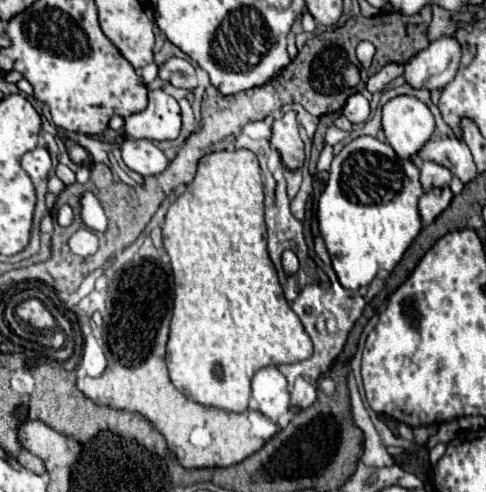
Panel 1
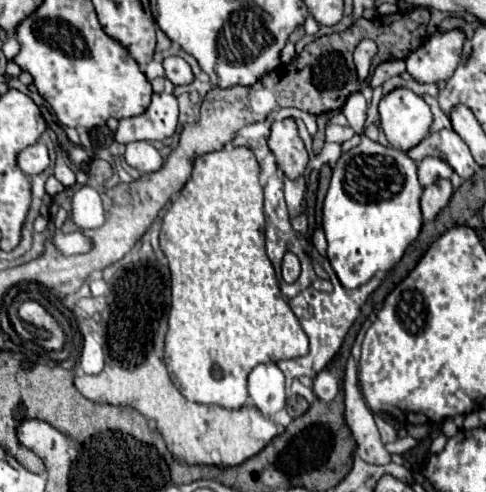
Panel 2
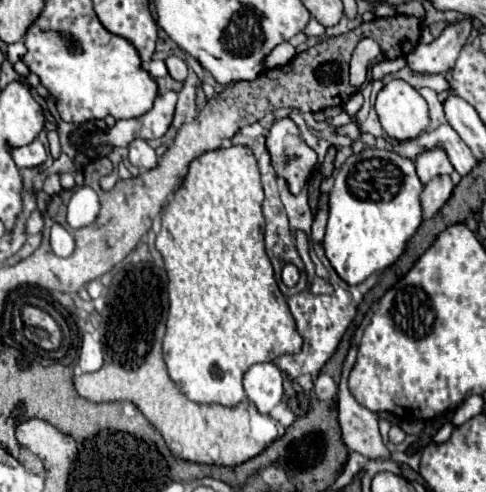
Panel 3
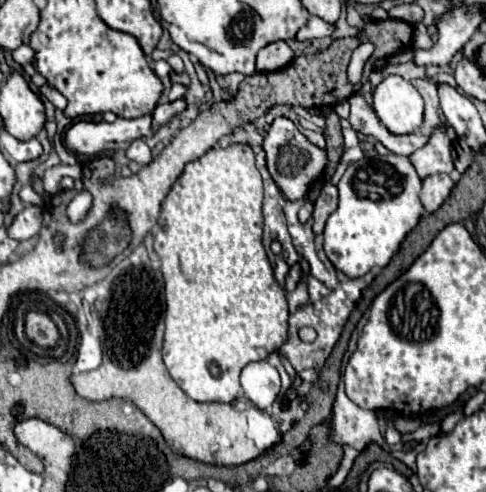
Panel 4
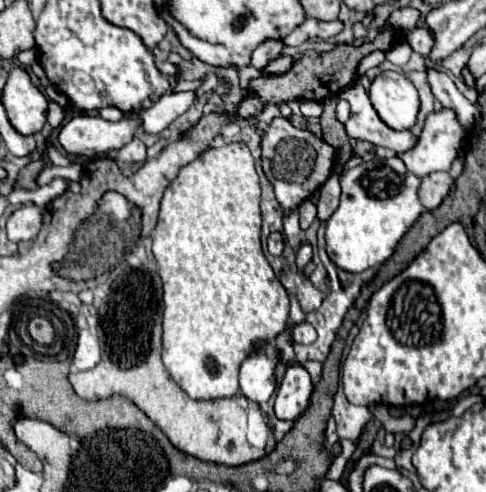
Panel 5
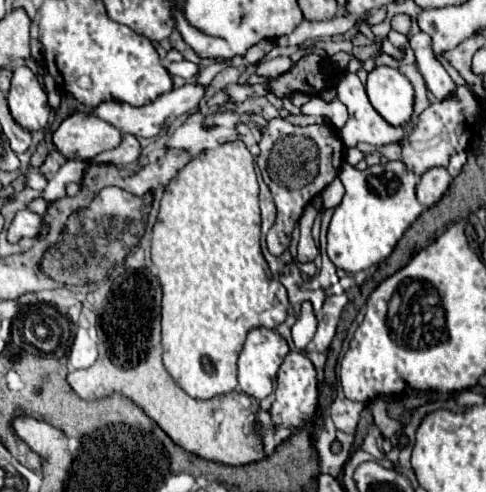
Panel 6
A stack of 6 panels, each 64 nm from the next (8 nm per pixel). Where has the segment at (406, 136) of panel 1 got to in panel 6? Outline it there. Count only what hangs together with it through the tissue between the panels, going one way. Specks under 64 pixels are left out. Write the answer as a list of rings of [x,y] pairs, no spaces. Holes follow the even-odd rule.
[[[376,66],[368,72],[366,92],[374,110],[392,126],[404,126],[410,120],[414,88],[400,70]]]

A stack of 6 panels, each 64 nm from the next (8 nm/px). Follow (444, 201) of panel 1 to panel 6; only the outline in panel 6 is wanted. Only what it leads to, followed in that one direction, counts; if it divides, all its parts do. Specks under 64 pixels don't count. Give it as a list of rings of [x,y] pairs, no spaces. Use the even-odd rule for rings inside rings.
[[[430,168],[420,176],[420,182],[416,186],[416,196],[424,208],[436,204],[440,196],[446,192],[448,184],[452,182],[452,176],[446,172],[446,168]]]

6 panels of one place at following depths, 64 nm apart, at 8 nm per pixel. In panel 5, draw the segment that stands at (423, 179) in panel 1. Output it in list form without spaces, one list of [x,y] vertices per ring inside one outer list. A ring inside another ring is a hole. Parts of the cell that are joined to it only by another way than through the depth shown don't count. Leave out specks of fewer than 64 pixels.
[[[440,108],[440,110],[434,110],[426,116],[426,122],[424,122],[424,128],[418,136],[418,142],[414,148],[406,150],[402,154],[402,162],[406,164],[406,168],[416,174],[416,176],[426,176],[430,172],[438,172],[438,170],[450,170],[452,166],[452,160],[462,152],[462,148],[466,146],[466,140],[468,140],[468,130],[458,122],[458,118],[454,116],[454,110],[450,108]]]

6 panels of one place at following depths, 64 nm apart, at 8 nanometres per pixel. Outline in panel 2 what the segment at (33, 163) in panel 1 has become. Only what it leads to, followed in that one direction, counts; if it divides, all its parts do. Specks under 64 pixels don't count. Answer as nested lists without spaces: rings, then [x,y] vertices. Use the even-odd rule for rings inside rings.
[[[36,142],[32,148],[26,148],[18,154],[18,166],[26,174],[40,174],[48,162],[48,148],[42,142]]]

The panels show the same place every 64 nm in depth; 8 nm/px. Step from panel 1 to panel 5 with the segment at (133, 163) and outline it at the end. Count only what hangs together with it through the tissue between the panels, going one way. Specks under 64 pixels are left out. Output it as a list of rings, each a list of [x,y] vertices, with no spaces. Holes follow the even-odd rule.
[[[132,138],[120,150],[110,150],[106,154],[106,158],[120,160],[120,162],[144,162],[146,160],[146,146],[138,138]]]

